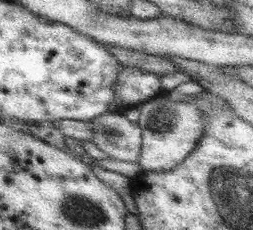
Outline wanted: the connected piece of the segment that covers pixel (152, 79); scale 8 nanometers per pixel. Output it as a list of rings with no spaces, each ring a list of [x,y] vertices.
[[[121,66],[115,92],[125,105],[138,105],[163,93],[161,77],[136,67]]]

